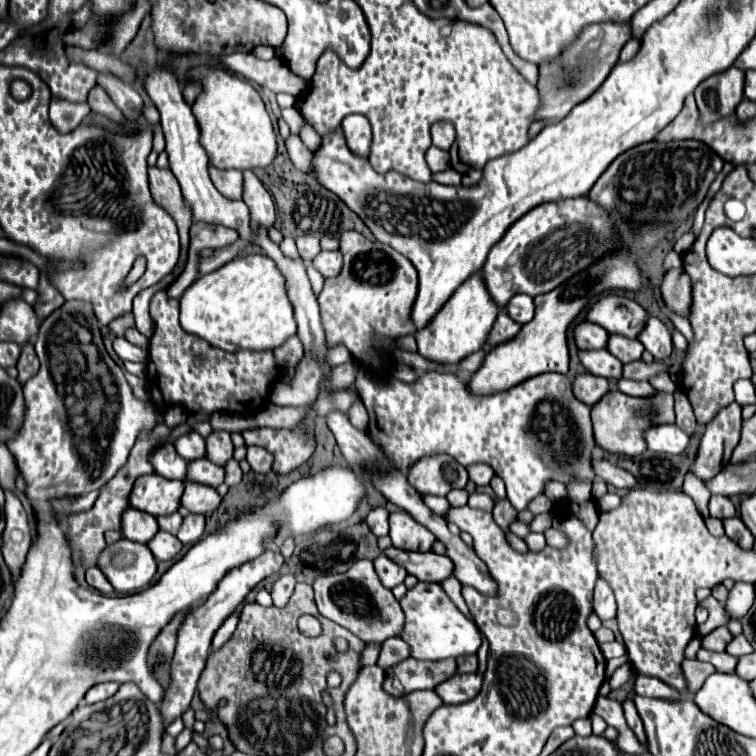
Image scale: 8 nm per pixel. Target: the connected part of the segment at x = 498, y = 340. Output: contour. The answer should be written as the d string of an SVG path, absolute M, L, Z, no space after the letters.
M499 312L495 324L493 324L493 330L491 330L491 336L489 336L489 344L491 346L499 346L503 342L509 342L513 340L513 336L517 336L521 330L521 324L517 324L507 312Z

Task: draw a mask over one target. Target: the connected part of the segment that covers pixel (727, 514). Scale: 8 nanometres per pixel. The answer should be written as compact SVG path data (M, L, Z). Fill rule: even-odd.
M711 496L709 500L709 512L713 518L733 518L735 516L735 506L727 496Z

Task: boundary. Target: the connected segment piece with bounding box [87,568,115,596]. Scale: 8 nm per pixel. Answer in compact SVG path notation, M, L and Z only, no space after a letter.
M89 568L87 570L87 584L93 586L95 590L99 590L101 594L115 594L115 588L111 588L111 584L107 582L107 576L99 570L99 568Z

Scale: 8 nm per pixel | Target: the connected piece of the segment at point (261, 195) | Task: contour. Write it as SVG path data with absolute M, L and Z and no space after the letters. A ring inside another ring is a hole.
M243 172L243 176L245 176L243 202L249 206L249 212L251 212L251 228L255 232L259 228L269 230L277 220L277 210L275 210L273 198L253 172Z

